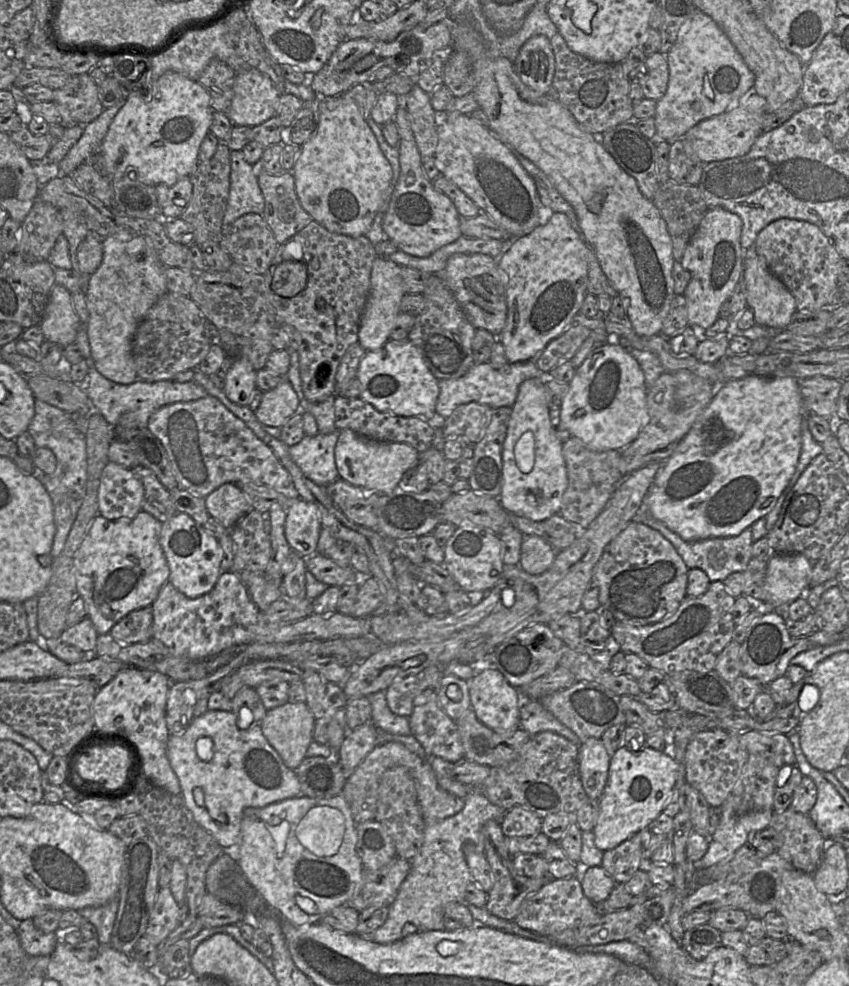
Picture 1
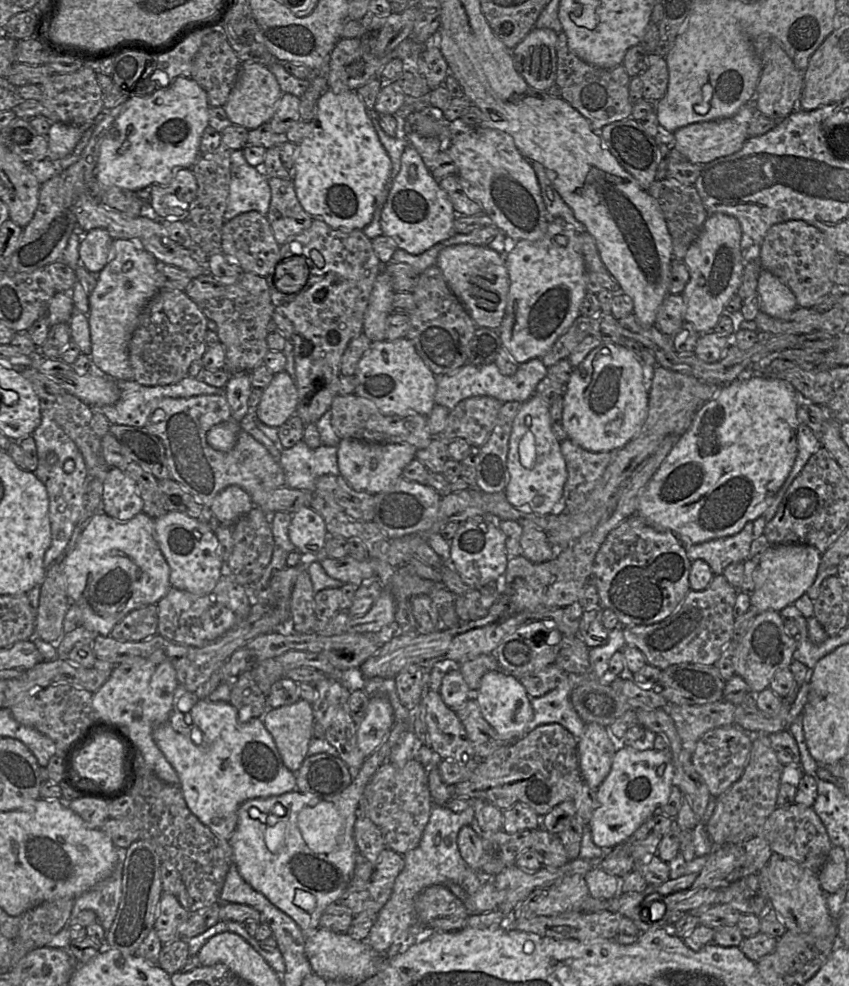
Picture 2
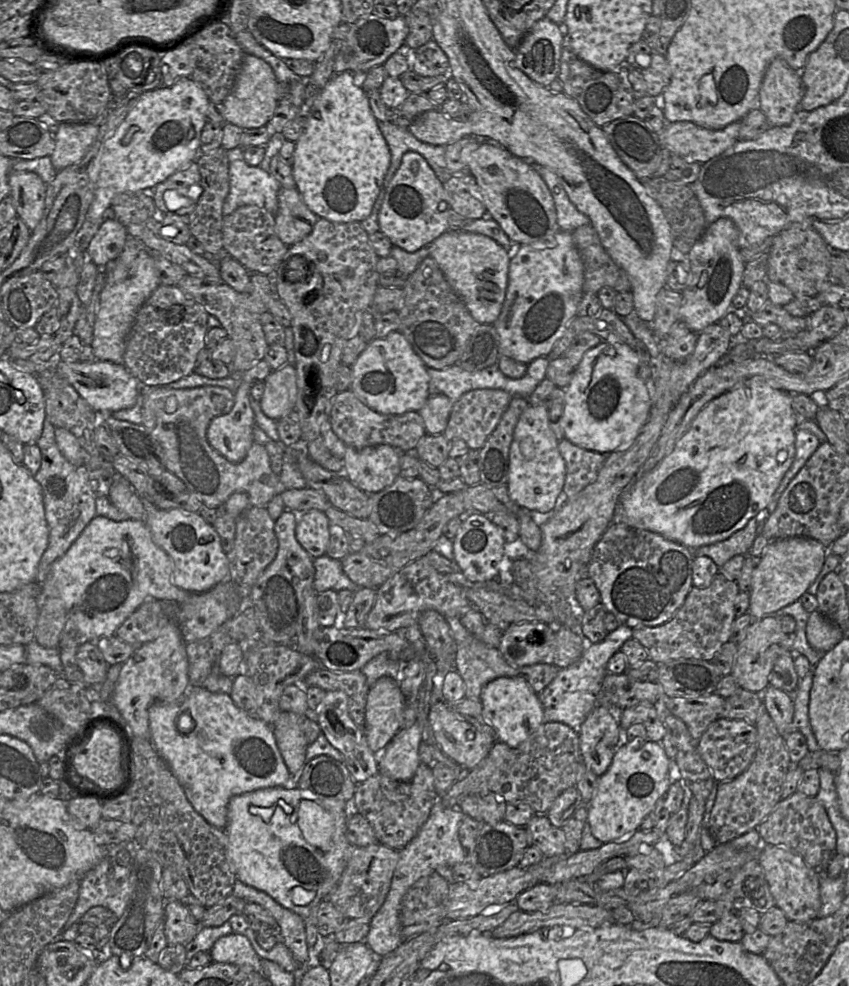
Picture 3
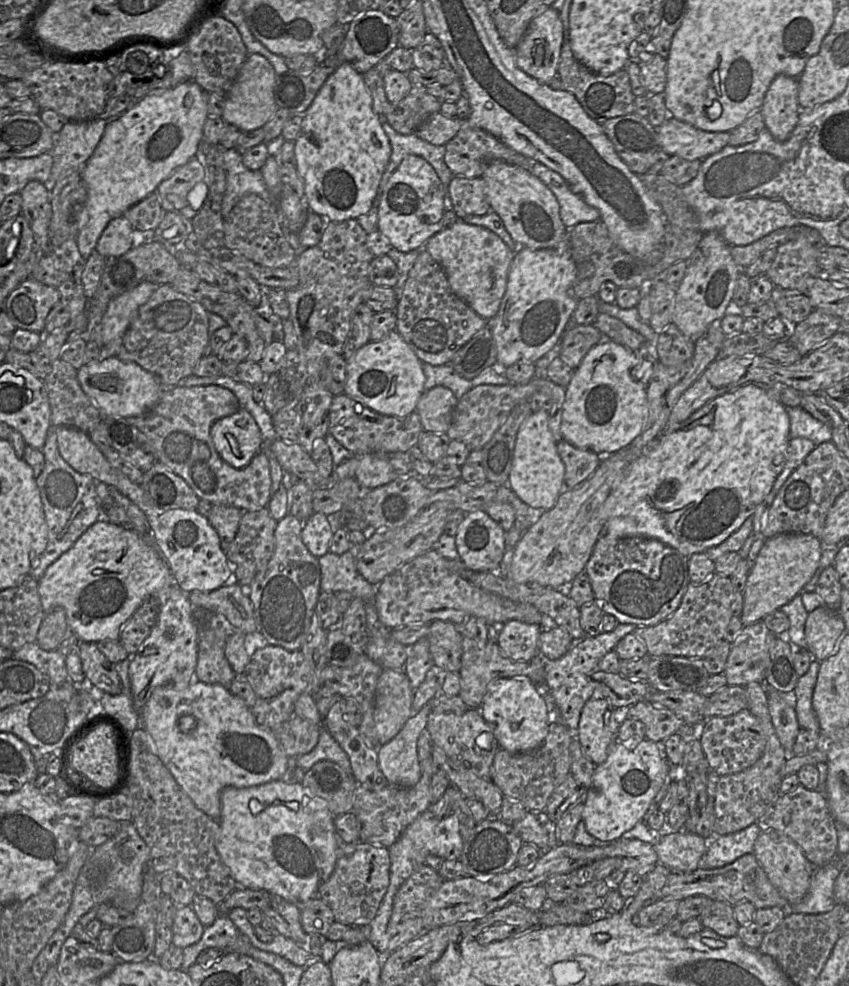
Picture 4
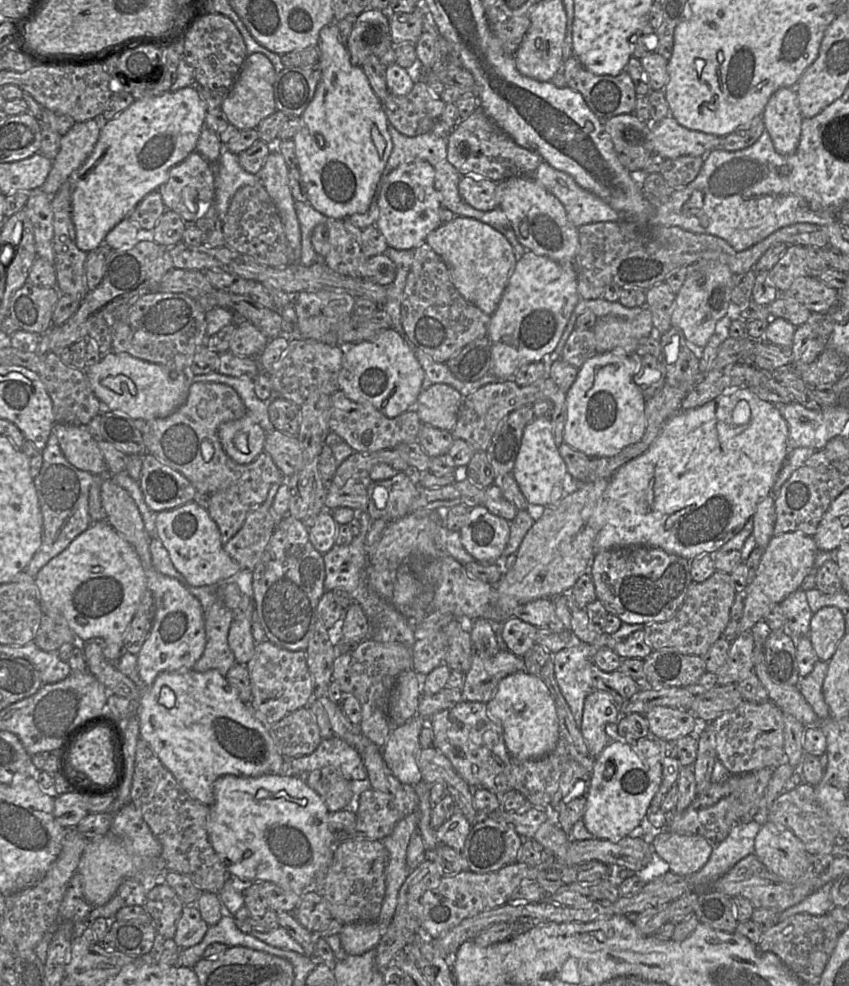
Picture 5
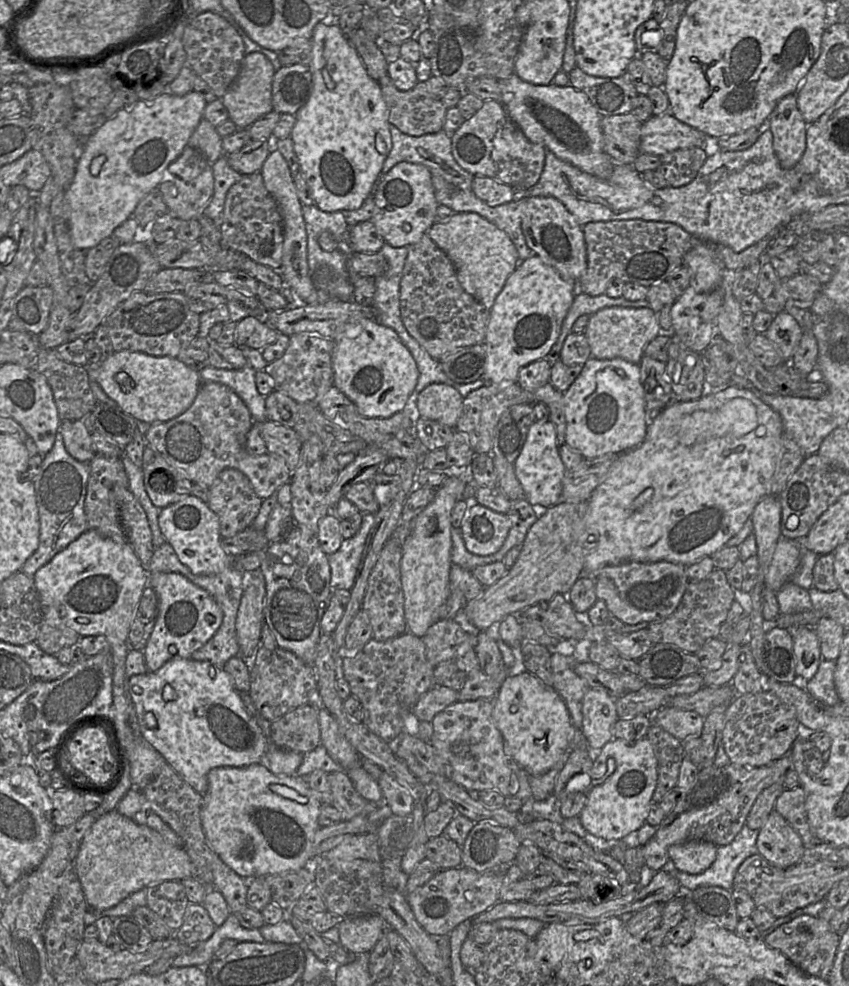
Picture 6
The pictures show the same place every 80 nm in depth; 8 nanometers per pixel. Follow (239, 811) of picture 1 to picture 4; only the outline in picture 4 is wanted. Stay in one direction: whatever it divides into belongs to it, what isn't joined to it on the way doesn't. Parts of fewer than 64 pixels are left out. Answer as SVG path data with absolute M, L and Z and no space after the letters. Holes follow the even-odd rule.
M192 676L190 684L183 690L177 690L173 685L162 685L154 689L148 701L141 711L141 726L147 732L148 738L151 741L155 754L161 759L163 764L168 768L176 782L182 788L182 790L191 798L195 806L203 811L206 815L214 820L219 820L221 814L221 791L228 786L236 788L246 788L264 784L273 780L282 779L283 775L289 768L289 757L285 754L281 748L276 736L272 729L263 727L256 722L255 716L249 708L240 698L233 695L229 689L220 684L207 684L199 681L195 676ZM191 715L194 717L191 719L191 730L193 723L193 730L189 733L182 732L179 729L179 720L182 716Z

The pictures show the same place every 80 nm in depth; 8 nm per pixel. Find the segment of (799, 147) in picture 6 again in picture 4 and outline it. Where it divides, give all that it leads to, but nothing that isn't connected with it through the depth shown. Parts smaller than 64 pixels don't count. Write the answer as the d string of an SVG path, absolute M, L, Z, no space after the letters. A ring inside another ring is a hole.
M779 74L765 93L760 112L766 129L779 142L786 141L798 123L798 91L798 79Z

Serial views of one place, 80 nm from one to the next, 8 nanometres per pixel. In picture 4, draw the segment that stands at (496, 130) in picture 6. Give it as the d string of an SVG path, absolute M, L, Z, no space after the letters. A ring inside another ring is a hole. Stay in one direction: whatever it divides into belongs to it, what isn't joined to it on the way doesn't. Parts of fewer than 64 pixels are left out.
M462 128L445 146L444 161L454 176L481 177L487 164L496 160L529 171L530 163L535 162L479 128Z

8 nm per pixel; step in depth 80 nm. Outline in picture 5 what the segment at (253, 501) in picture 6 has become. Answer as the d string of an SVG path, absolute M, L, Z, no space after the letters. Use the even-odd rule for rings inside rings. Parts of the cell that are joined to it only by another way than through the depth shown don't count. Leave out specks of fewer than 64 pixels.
M237 486L210 495L208 512L220 530L222 544L227 543L240 530L251 509L251 506L239 499Z

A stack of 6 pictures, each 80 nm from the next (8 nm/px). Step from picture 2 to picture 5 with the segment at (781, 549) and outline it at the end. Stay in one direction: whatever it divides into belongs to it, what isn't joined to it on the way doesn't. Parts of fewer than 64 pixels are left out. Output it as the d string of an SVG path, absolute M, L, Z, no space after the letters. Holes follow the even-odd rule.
M787 532L773 536L764 549L756 575L743 593L743 613L738 621L738 635L749 632L769 610L780 604L787 596L800 589L804 578L810 572L818 547L814 539L802 532Z

